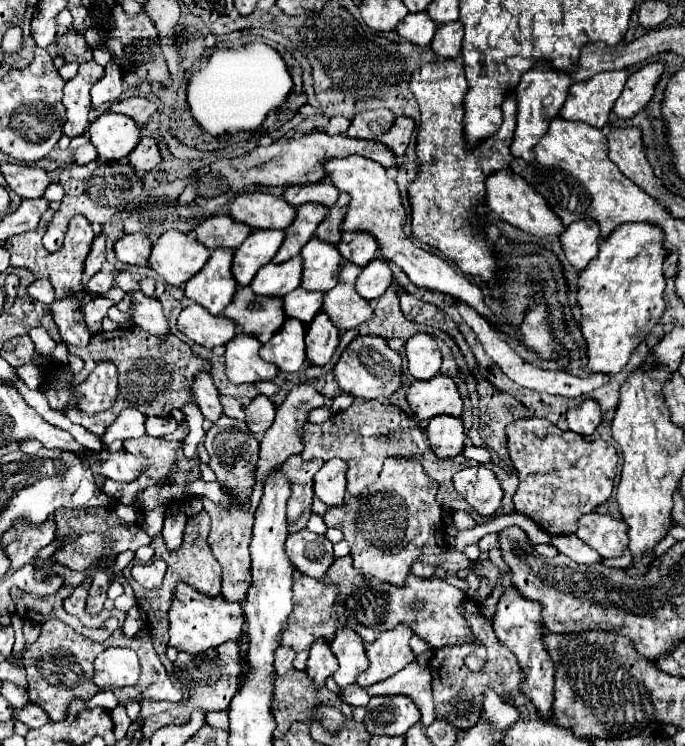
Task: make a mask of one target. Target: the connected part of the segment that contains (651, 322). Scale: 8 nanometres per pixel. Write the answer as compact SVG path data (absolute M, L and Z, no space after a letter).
M620 225L608 239L602 241L598 255L580 273L576 303L582 311L582 319L578 325L586 339L588 369L592 373L620 373L632 351L660 321L664 313L662 291L666 287L662 271L666 249L662 247L662 239L664 233L660 233L654 225Z

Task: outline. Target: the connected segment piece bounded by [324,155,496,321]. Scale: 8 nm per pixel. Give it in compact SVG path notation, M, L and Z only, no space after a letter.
M354 155L354 157L332 159L332 161L324 163L324 173L338 191L346 191L350 195L348 211L346 211L344 223L340 227L342 231L368 231L368 233L372 233L378 241L382 257L386 261L396 263L408 275L408 279L412 283L416 283L418 287L430 289L430 291L438 291L438 293L456 297L456 299L468 303L472 309L476 309L482 317L496 321L492 311L484 305L482 291L476 285L472 285L464 275L456 273L452 269L452 265L448 265L442 257L428 253L426 249L422 249L414 239L410 239L404 233L406 209L400 201L398 185L392 177L388 177L386 169L380 163L376 163L372 159L364 159L360 155Z

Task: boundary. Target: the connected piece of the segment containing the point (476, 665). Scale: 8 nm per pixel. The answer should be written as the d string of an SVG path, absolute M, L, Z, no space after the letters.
M482 645L476 647L476 651L474 651L472 655L466 657L466 665L468 665L470 669L480 669L484 663L486 663L486 649L484 649Z

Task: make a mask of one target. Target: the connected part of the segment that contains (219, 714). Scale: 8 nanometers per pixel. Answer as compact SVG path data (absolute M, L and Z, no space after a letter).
M208 711L208 713L206 713L206 723L208 723L210 727L228 729L228 713L226 713L226 711Z

